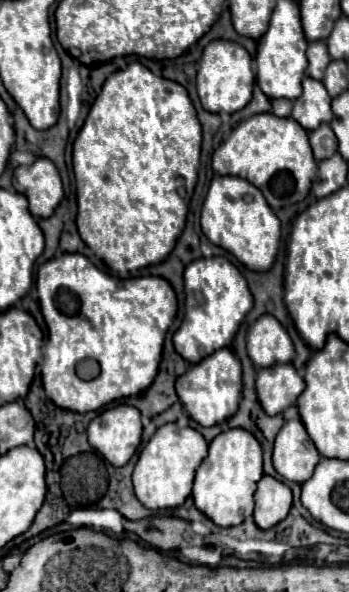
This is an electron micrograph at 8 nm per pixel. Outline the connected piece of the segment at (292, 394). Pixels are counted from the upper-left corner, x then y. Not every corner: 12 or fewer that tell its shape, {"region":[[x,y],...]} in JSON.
{"region":[[293,364],[257,372],[257,396],[265,414],[293,406],[305,390]]}

